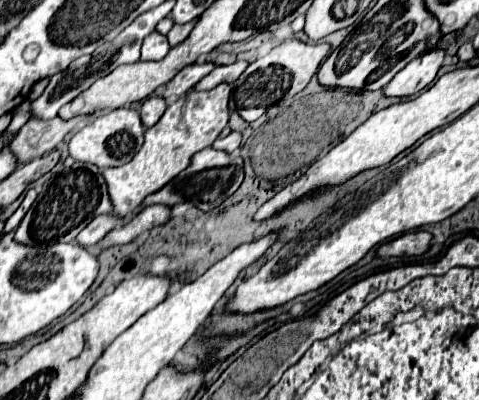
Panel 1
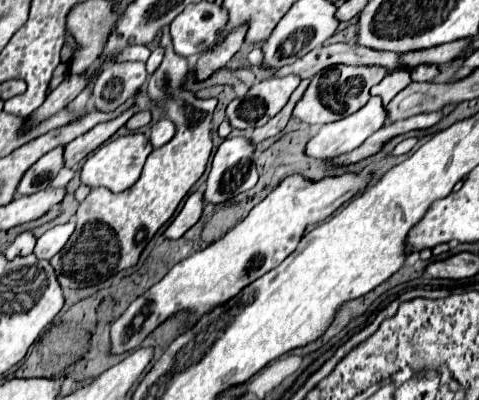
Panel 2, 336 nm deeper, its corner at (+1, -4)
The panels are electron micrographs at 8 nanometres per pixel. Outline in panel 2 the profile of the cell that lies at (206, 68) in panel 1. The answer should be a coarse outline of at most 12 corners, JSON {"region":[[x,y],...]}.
{"region":[[140,110],[126,122],[130,130],[138,130],[152,120],[148,110]]}

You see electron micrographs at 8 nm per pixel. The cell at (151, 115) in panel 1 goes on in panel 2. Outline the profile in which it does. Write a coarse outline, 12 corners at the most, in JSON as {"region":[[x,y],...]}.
{"region":[[160,118],[152,126],[150,142],[160,148],[174,136],[170,118]]}

